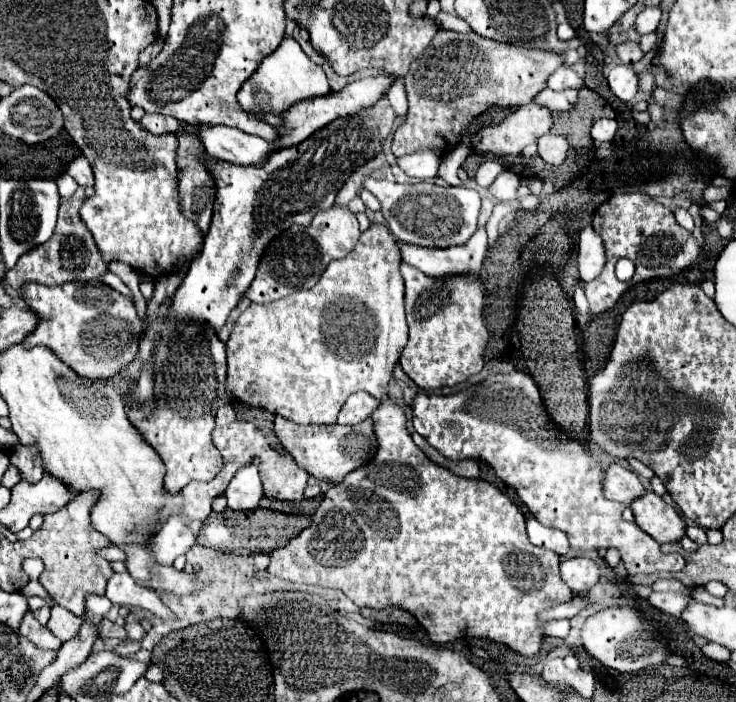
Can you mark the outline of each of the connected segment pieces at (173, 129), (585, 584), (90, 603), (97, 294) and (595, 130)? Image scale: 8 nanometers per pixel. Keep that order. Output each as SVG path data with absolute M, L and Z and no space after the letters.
M144 115L140 125L144 125L146 131L150 131L152 135L162 135L162 133L178 133L180 131L180 123L168 115Z
M574 557L560 563L562 581L576 593L582 595L582 591L592 589L598 583L600 571L598 565L592 559L586 557Z
M88 595L86 607L90 613L94 613L96 623L100 623L104 619L104 613L108 613L108 609L112 607L112 603L104 595Z
M100 279L72 281L56 287L26 283L24 289L20 289L20 295L28 309L40 315L40 327L36 327L22 345L48 347L80 377L108 381L136 357L144 319L136 315L132 299L120 295Z
M598 119L592 125L592 139L596 143L610 143L616 135L618 129L618 121L616 119Z

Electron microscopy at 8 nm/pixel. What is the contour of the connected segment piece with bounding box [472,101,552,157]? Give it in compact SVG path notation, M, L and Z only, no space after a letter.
M528 103L512 111L500 125L482 127L474 137L478 153L518 155L528 143L546 135L552 129L552 111L538 103Z

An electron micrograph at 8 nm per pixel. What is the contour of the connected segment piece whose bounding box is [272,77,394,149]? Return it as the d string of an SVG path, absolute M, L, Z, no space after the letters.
M366 77L366 79L360 79L360 81L348 83L340 91L332 91L328 95L322 95L320 99L304 99L304 103L296 103L296 107L290 107L290 111L280 115L282 125L276 129L278 139L272 143L272 147L282 149L282 147L298 145L300 141L308 139L314 131L328 125L330 121L334 121L338 117L356 115L358 109L362 109L362 107L372 107L386 93L386 89L392 85L392 81L394 81L394 77Z

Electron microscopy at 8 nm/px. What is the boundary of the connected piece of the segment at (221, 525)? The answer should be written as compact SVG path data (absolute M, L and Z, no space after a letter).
M252 509L252 511L232 511L232 513L212 513L200 529L198 545L220 549L234 555L256 555L256 553L272 553L274 549L286 545L294 535L310 525L308 517L302 515L286 515L270 509Z

